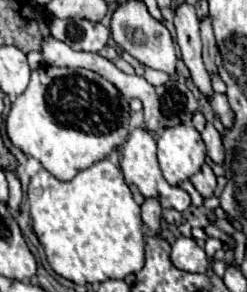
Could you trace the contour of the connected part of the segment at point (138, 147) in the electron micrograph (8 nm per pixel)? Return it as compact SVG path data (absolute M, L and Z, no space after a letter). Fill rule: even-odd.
M136 128L136 130L130 132L128 142L126 142L126 146L124 146L124 160L122 160L120 168L122 168L124 180L126 180L128 184L134 184L134 186L140 190L140 194L142 194L144 198L156 198L164 210L166 210L166 208L174 208L174 210L178 210L178 212L184 212L184 210L190 206L190 196L188 196L188 192L184 192L182 188L174 188L174 186L170 186L170 184L164 180L157 159L157 143L156 140L150 136L148 130Z

